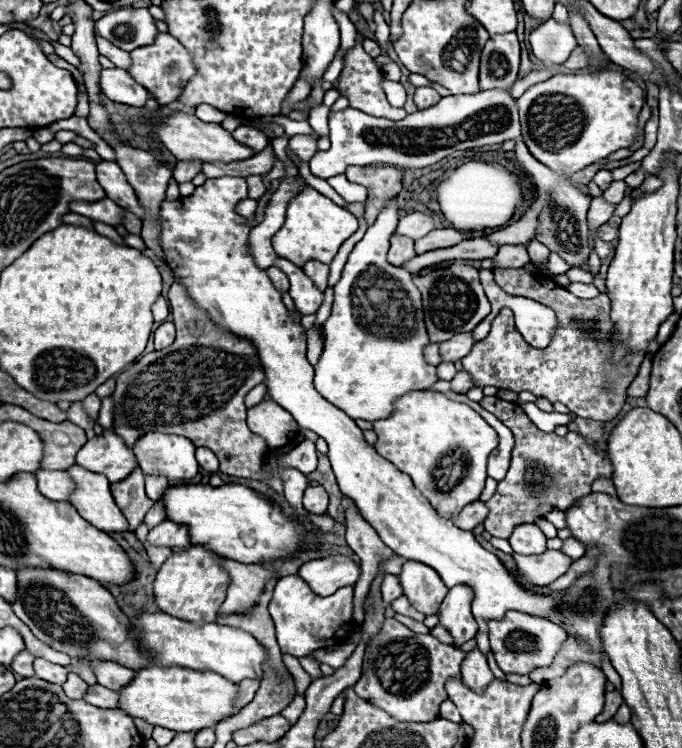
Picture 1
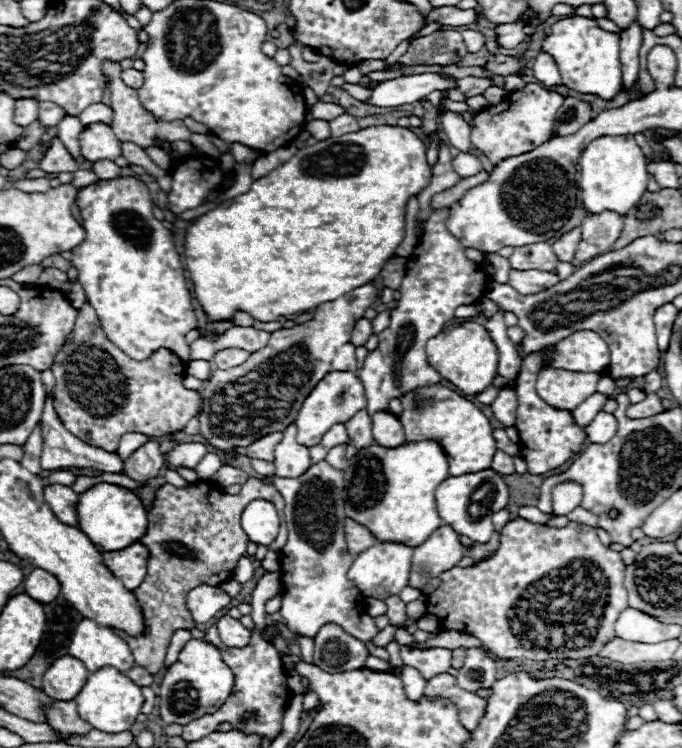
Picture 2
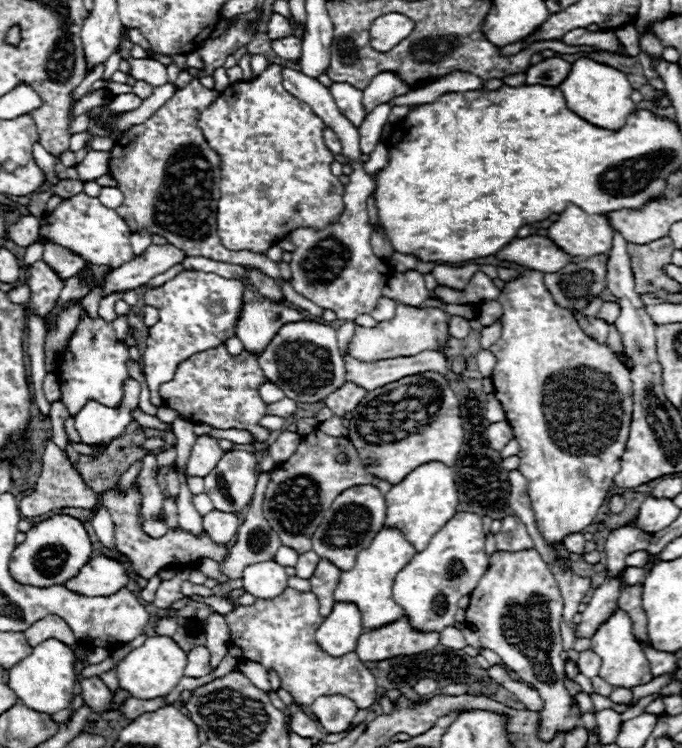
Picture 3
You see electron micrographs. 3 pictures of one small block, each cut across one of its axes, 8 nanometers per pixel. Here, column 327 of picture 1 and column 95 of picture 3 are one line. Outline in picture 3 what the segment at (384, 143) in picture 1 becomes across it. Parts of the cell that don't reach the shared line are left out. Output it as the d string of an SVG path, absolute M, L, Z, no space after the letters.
M90 150L86 154L86 158L76 166L78 170L78 178L82 182L88 182L88 180L94 180L94 178L100 178L108 172L108 162L110 162L110 156L108 152L96 152L96 150Z

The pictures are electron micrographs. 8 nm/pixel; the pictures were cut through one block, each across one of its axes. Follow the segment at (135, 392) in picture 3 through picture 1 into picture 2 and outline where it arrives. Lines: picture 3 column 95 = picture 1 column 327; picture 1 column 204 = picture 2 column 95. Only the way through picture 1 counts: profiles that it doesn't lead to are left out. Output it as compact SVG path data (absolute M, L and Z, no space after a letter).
M132 176L98 180L78 190L76 204L84 220L82 226L86 230L86 238L72 250L70 262L78 270L78 280L86 292L88 304L96 310L108 340L134 360L146 360L156 350L170 348L188 364L192 358L186 344L186 334L196 328L196 314L172 234L152 214L152 198L148 186Z

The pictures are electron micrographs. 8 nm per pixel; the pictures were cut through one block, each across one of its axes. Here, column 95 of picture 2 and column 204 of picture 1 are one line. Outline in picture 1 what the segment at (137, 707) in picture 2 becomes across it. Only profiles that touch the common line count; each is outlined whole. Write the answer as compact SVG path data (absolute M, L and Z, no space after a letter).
M152 666L134 674L132 682L120 692L120 710L130 718L142 718L152 726L162 726L174 732L190 732L214 728L220 720L232 716L232 702L238 686L214 672L198 672L178 666Z

